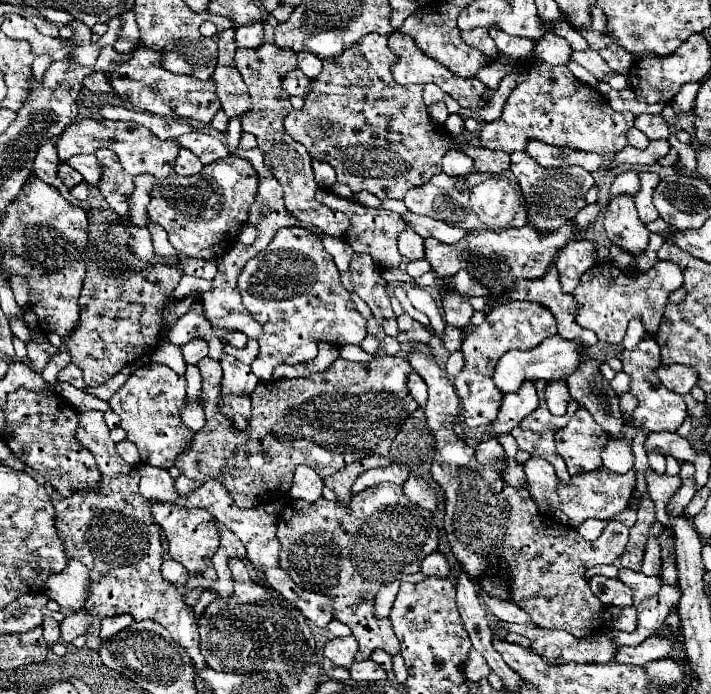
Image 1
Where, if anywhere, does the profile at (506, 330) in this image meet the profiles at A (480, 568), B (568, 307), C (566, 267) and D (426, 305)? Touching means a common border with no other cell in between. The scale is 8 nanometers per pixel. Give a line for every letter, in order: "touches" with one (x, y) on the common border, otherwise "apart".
A: touches (458, 395)
B: touches (538, 303)
C: apart
D: apart

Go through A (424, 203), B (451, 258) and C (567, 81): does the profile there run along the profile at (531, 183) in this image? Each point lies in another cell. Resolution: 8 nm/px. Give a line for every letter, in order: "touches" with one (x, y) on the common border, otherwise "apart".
A: touches (525, 204)
B: touches (549, 230)
C: touches (517, 150)

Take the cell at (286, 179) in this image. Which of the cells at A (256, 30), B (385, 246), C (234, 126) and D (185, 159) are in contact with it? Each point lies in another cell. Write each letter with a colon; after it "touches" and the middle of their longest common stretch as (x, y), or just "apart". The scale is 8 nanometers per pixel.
A: touches (250, 47)
B: touches (335, 209)
C: touches (241, 124)
D: apart

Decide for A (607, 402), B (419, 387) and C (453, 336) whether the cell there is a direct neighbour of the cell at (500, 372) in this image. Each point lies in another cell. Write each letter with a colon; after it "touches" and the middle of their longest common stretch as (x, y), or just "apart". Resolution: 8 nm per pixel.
A: touches (576, 366)
B: apart
C: apart

